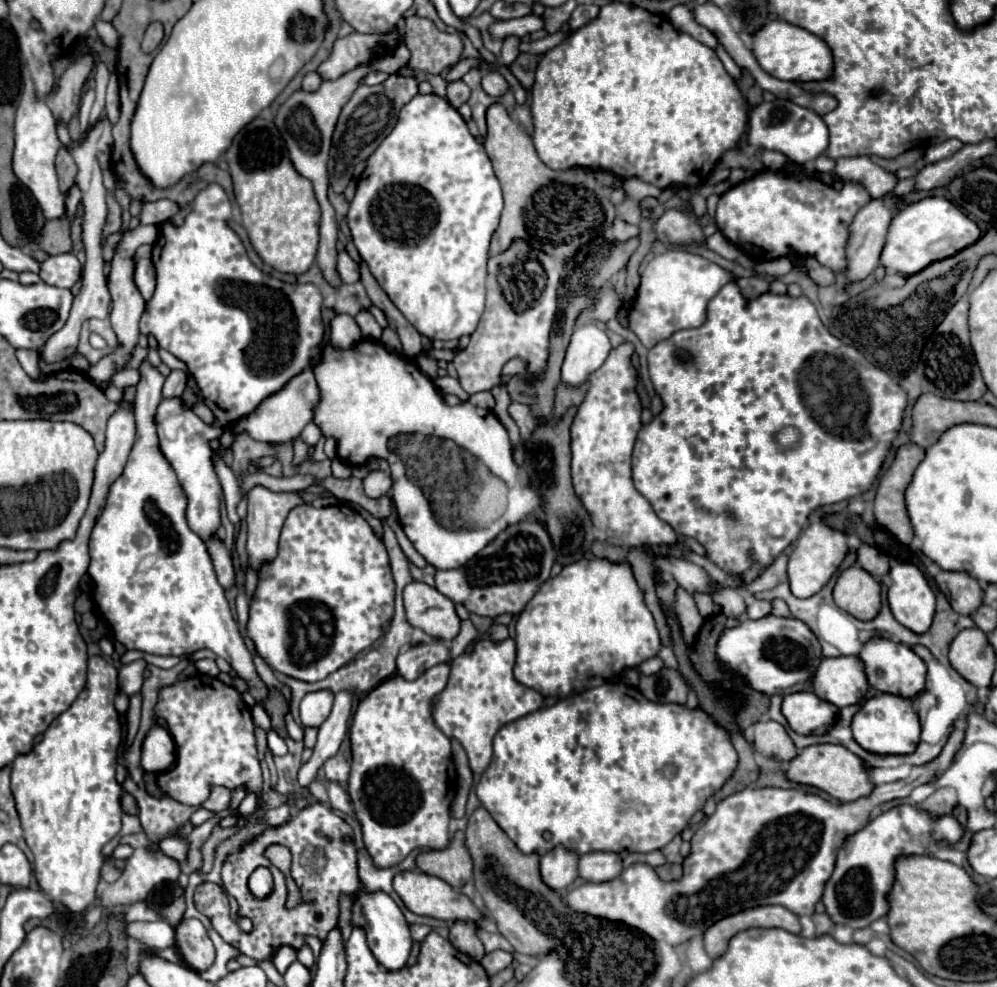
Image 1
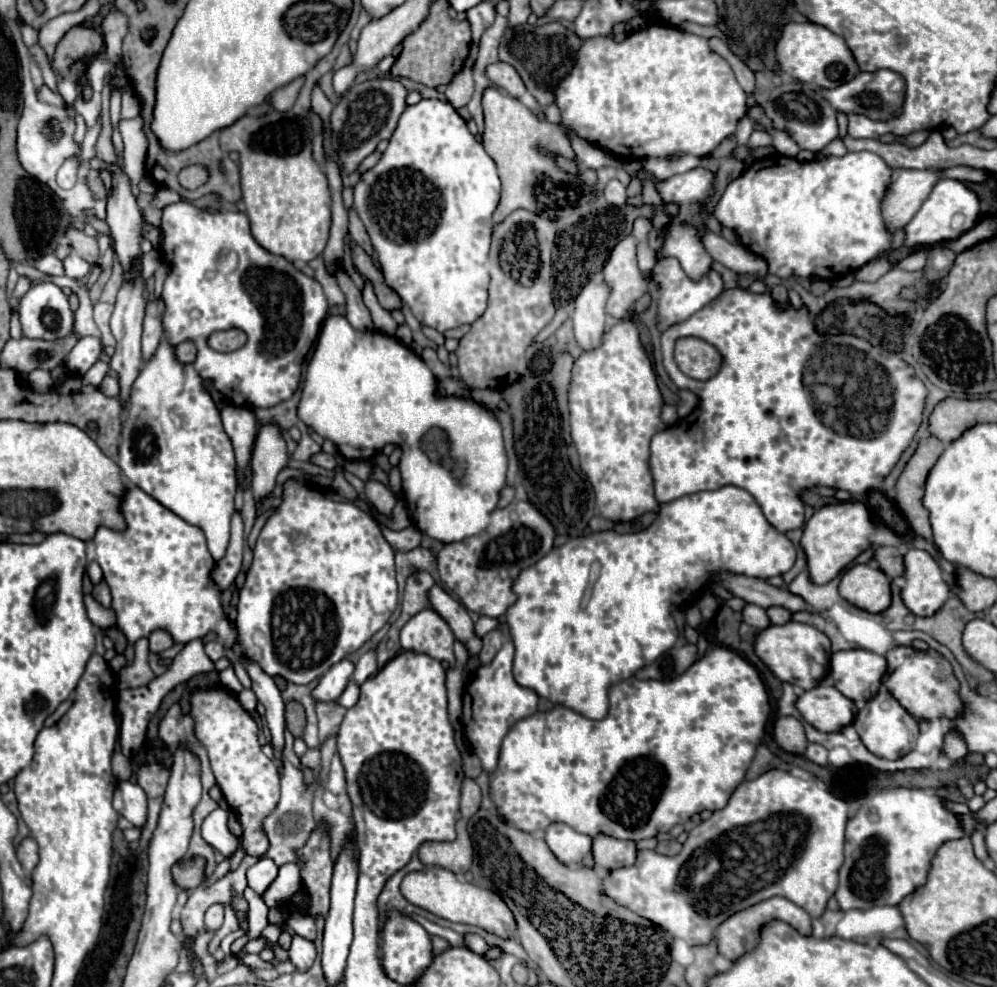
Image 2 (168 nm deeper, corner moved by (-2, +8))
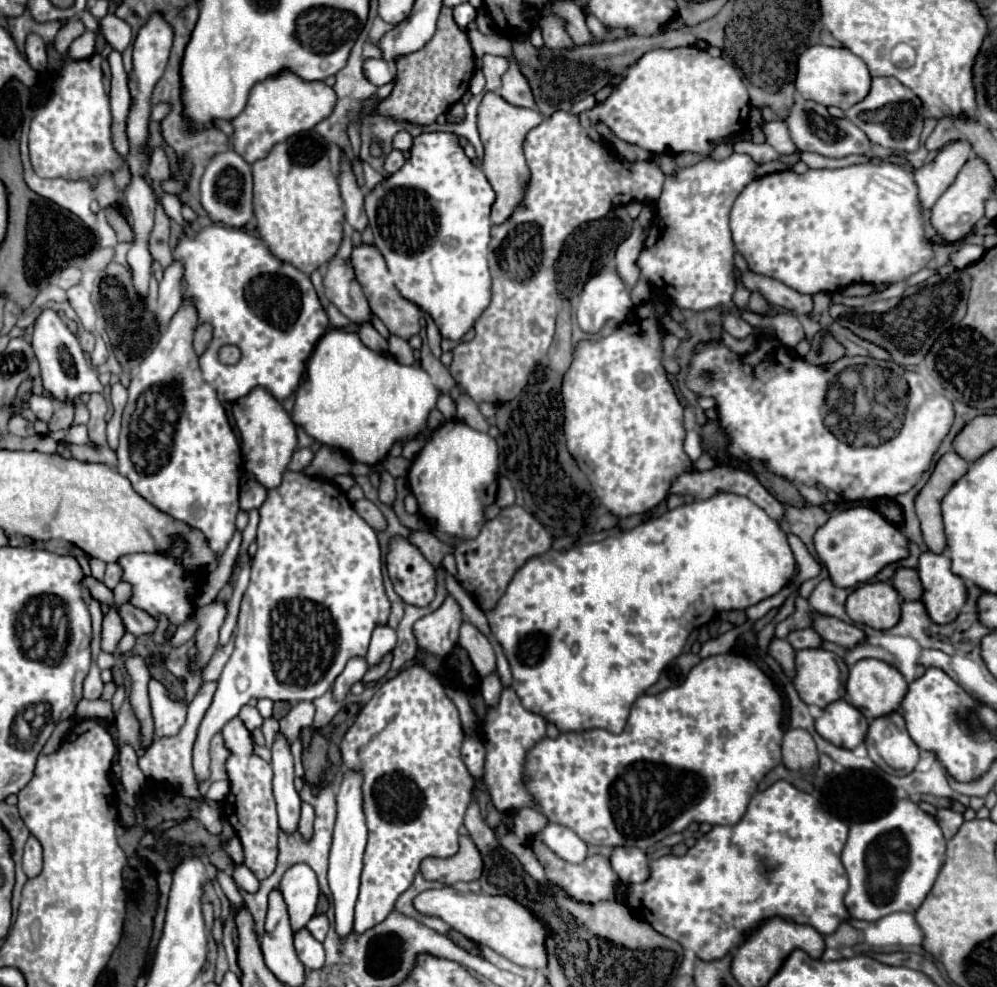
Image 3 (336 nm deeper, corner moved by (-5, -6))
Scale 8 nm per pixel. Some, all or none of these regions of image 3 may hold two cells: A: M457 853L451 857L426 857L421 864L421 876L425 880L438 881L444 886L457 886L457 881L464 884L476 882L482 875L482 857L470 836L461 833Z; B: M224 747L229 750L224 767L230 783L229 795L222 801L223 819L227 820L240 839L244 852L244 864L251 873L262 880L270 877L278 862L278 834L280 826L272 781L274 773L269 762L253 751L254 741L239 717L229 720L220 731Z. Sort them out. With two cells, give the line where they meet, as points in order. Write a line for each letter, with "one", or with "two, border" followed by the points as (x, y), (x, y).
A: one
B: one

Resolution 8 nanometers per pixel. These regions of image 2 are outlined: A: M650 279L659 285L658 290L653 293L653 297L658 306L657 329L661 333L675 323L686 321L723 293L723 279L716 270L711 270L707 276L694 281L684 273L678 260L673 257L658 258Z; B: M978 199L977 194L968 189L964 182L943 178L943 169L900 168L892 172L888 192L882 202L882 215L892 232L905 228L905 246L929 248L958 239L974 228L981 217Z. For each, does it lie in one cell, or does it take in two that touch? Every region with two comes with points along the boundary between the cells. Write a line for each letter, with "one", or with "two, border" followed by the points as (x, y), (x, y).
A: one
B: two, border (943, 178), (930, 190), (919, 209), (905, 227)

